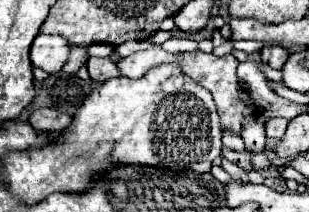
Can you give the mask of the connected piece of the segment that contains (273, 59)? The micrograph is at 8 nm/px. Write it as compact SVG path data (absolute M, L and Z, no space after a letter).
M268 44L262 48L262 62L272 68L278 68L278 70L284 66L288 56L290 56L290 50L280 44Z

